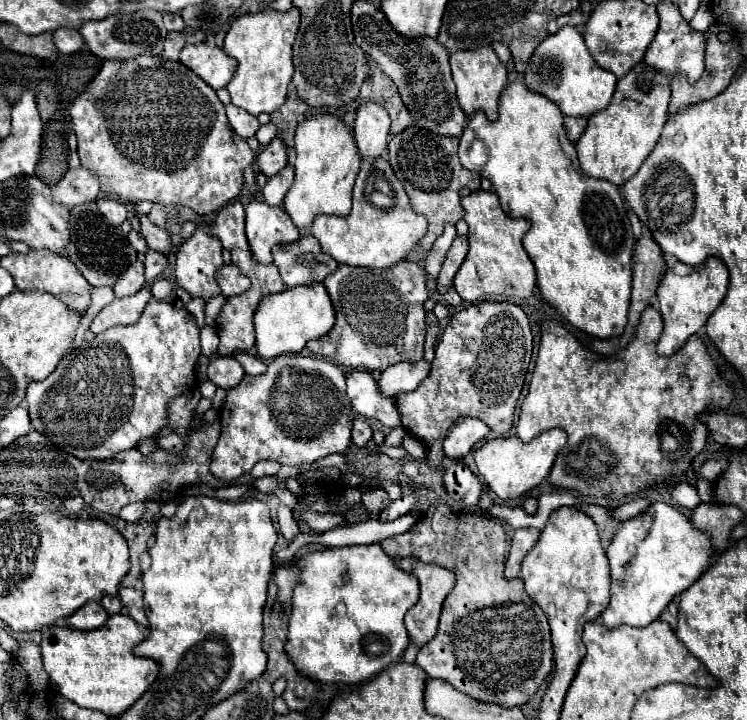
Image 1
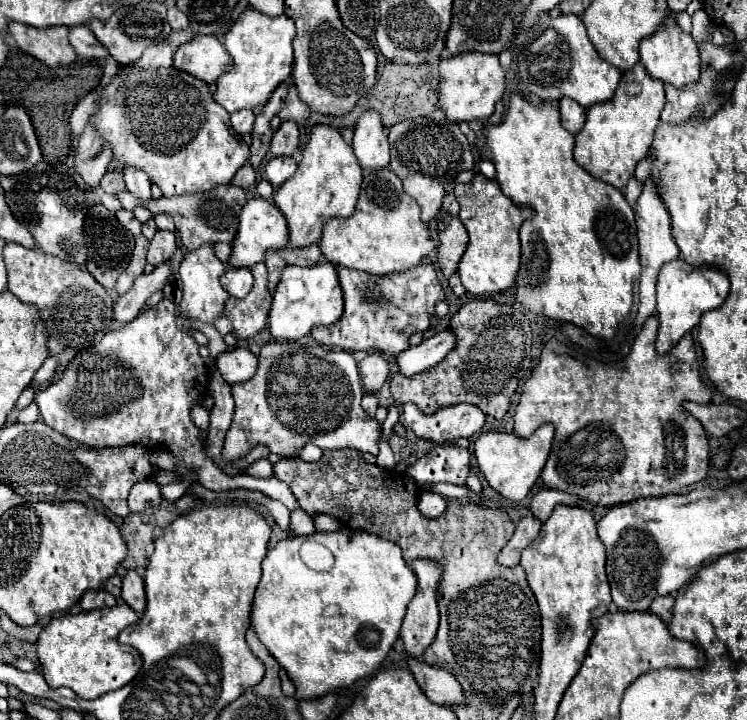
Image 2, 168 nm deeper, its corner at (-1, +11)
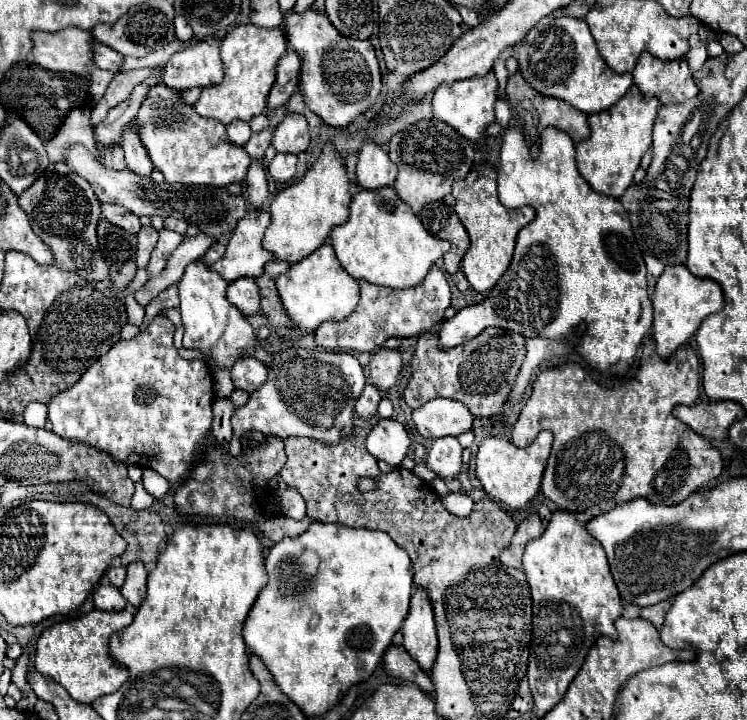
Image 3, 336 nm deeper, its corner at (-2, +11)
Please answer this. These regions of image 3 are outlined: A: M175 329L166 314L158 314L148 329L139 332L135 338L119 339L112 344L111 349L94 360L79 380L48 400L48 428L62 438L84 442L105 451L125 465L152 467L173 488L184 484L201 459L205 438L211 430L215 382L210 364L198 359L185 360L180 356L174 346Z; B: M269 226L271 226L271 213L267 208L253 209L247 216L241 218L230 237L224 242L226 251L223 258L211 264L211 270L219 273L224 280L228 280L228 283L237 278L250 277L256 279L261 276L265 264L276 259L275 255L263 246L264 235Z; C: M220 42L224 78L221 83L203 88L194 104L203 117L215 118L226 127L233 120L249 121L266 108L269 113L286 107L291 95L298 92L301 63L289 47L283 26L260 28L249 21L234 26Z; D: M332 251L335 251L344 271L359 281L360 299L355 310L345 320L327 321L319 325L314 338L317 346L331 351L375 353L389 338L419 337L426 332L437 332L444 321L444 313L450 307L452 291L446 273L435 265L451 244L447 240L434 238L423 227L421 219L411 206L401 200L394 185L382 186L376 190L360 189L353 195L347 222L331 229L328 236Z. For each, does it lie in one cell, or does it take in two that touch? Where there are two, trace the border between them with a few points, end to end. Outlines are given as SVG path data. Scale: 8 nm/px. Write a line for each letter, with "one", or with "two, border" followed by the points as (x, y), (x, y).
A: one
B: one
C: two, border (288, 46), (286, 53), (277, 63), (274, 82), (266, 95), (266, 107)
D: two, border (434, 265), (416, 285), (410, 287), (391, 288), (377, 285), (366, 279), (359, 281)

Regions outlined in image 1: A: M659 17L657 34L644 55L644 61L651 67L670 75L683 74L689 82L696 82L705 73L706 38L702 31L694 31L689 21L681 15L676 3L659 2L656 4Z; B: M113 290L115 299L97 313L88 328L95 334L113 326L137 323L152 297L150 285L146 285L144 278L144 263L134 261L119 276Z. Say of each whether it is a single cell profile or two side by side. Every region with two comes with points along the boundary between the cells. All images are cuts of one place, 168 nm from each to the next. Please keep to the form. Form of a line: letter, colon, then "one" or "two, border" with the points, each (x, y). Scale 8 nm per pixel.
A: one
B: two, border (145, 285), (133, 294), (115, 298)

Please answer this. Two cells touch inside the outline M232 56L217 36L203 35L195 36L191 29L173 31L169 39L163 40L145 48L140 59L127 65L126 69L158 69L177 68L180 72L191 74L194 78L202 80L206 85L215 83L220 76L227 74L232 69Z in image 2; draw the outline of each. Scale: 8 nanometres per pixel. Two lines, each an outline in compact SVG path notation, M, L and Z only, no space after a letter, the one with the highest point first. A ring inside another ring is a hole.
M191 29L173 31L169 39L163 40L160 44L155 44L145 48L140 59L127 65L126 69L158 69L172 67L174 51L178 46L189 42L194 37Z
M194 36L174 51L172 67L191 74L206 85L232 69L232 56L217 36Z

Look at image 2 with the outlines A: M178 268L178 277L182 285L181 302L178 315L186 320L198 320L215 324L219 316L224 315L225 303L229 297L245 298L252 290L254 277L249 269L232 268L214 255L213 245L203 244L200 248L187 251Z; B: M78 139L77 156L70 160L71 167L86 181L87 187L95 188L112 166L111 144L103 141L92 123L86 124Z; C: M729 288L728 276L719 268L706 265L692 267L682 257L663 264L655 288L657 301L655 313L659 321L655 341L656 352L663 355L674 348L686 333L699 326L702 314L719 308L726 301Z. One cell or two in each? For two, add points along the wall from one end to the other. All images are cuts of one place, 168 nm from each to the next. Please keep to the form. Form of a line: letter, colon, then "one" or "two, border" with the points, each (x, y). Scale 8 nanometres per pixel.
A: two, border (229, 267), (219, 278), (219, 282), (230, 296)
B: one
C: one

